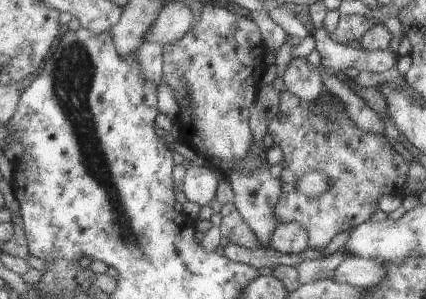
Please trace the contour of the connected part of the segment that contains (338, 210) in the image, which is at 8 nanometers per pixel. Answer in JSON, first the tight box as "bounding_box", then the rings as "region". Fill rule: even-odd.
{"bounding_box":[267,90,408,249],"region":[[[287,90],[279,93],[279,106],[278,106],[278,113],[276,117],[270,119],[267,125],[267,133],[270,135],[273,141],[274,146],[278,146],[280,151],[283,153],[283,160],[281,163],[281,172],[279,176],[279,182],[281,183],[281,191],[280,191],[280,199],[275,207],[274,217],[277,223],[282,222],[296,222],[299,223],[306,231],[307,231],[307,247],[314,248],[314,249],[322,249],[326,246],[326,244],[336,235],[336,233],[344,231],[345,229],[351,229],[360,225],[362,222],[365,222],[369,219],[370,215],[374,213],[376,210],[376,198],[380,197],[384,194],[394,194],[397,196],[404,196],[403,185],[405,184],[406,179],[406,171],[408,171],[408,167],[406,167],[406,163],[402,161],[402,157],[400,154],[396,153],[396,151],[392,151],[392,147],[390,147],[390,143],[386,141],[384,136],[380,134],[371,134],[365,133],[363,130],[358,129],[356,125],[350,120],[344,110],[343,103],[334,95],[327,95],[327,98],[334,98],[335,105],[329,110],[328,114],[322,114],[315,109],[315,103],[317,102],[317,97],[312,102],[302,101],[299,100],[298,97],[292,95]],[[316,170],[326,174],[328,178],[329,184],[326,188],[326,191],[316,197],[310,197],[307,195],[298,192],[294,185],[296,185],[296,180],[301,176],[304,175],[307,171]]]}

